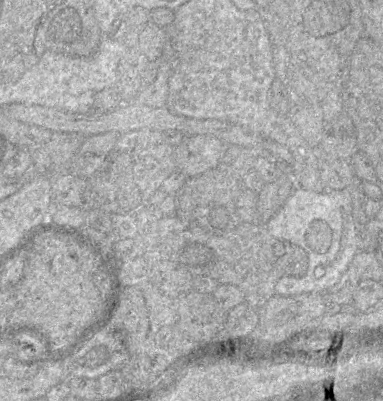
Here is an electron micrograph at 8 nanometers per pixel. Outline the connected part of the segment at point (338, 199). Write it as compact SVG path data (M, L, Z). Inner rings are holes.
M299 187L265 227L271 236L302 248L308 256L304 276L285 275L278 280L275 294L279 296L326 292L340 281L352 259L361 249L361 237L355 228L352 201L347 189L318 193Z

